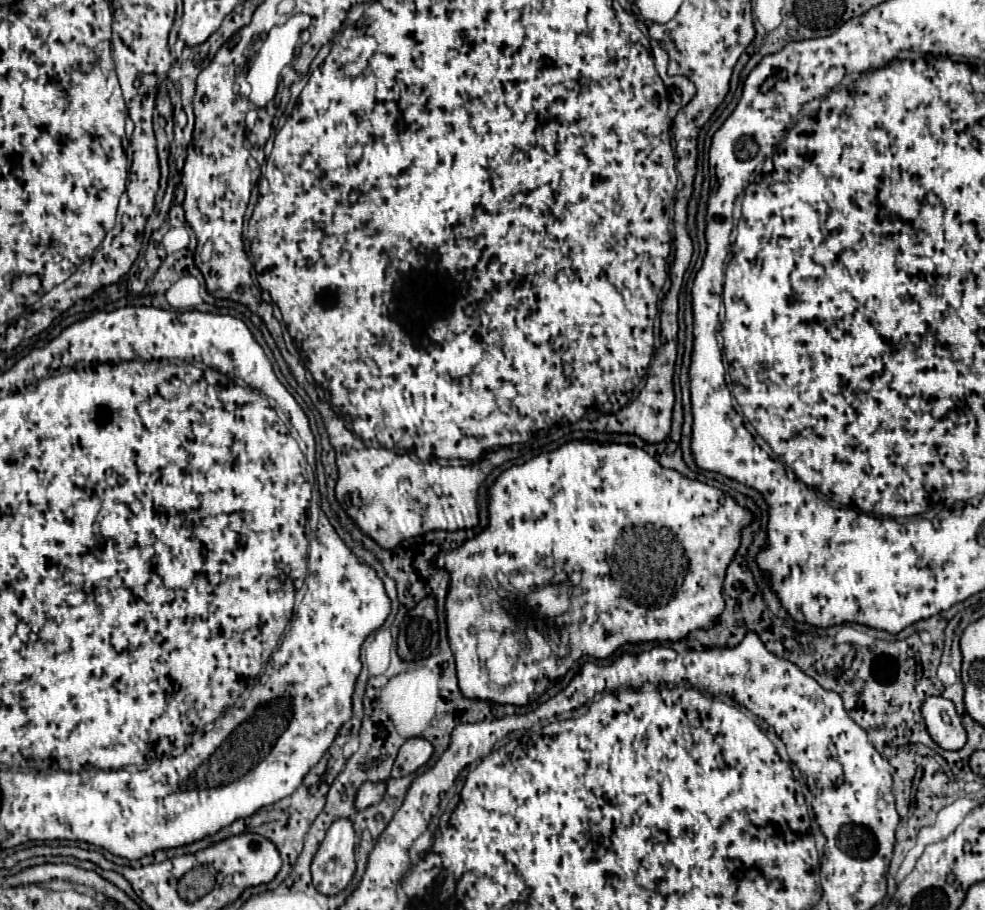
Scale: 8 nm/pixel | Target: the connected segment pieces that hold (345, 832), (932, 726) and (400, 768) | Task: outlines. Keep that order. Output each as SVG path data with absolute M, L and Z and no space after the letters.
M348 820L334 822L312 862L312 880L322 894L338 894L348 886L356 870L354 846L352 824Z
M928 696L922 704L922 718L932 740L944 750L960 750L966 744L966 730L950 700Z
M410 738L400 748L390 776L392 778L400 778L400 776L406 776L406 774L412 774L420 766L424 766L430 756L432 756L432 744L428 740L424 740L424 738Z

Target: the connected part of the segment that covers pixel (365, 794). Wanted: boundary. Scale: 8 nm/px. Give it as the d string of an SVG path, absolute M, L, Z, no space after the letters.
M366 782L358 790L355 807L361 811L383 800L386 792L386 782Z

